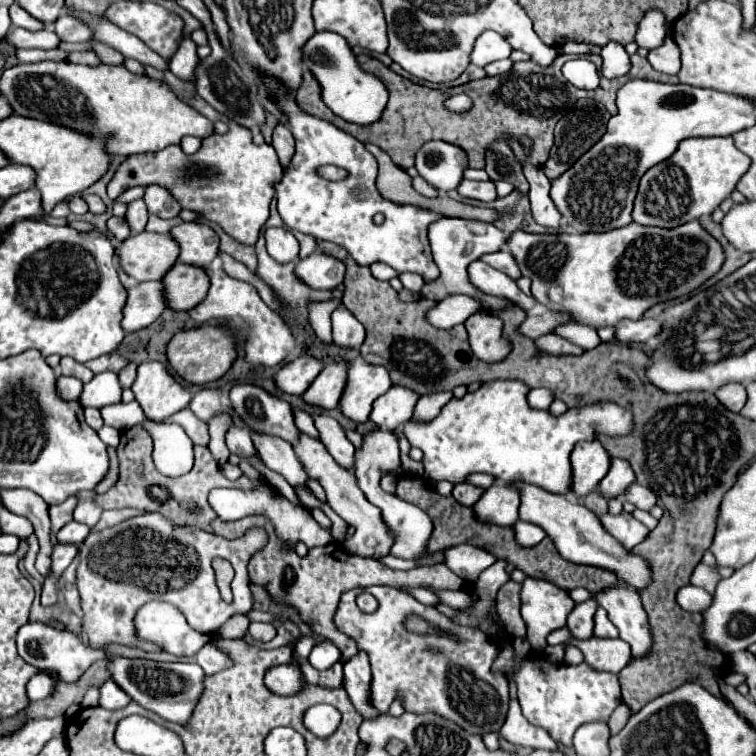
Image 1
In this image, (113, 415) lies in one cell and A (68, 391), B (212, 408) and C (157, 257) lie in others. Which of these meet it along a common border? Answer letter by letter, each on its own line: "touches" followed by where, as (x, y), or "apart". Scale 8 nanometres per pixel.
A: apart
B: apart
C: apart

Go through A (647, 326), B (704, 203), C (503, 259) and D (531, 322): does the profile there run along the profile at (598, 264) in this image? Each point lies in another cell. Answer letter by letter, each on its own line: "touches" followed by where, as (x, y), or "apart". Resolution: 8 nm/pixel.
A: touches (625, 318)
B: touches (663, 227)
C: touches (516, 261)
D: touches (561, 312)

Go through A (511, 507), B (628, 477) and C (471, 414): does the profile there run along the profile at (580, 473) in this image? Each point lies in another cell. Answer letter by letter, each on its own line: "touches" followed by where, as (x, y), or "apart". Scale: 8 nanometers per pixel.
A: apart
B: touches (606, 473)
C: touches (571, 462)

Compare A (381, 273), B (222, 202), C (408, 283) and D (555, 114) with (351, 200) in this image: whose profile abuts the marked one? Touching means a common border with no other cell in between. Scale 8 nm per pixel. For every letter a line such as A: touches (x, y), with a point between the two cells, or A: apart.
A: touches (385, 263)
B: touches (277, 182)
C: touches (414, 273)
D: touches (328, 121)

